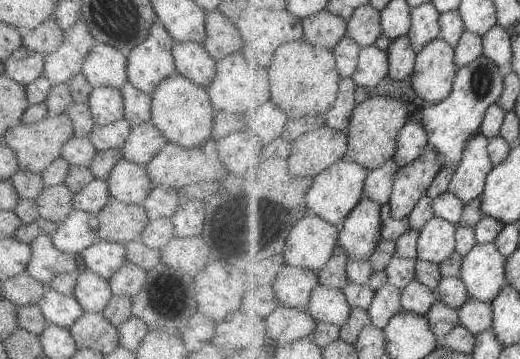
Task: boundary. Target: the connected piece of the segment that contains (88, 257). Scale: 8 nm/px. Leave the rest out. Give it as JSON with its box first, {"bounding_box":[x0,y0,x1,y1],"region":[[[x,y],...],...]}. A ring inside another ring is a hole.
{"bounding_box":[78,240,124,280],"region":[[[97,240],[85,247],[78,255],[87,271],[107,280],[124,265],[124,245],[117,242]]]}

